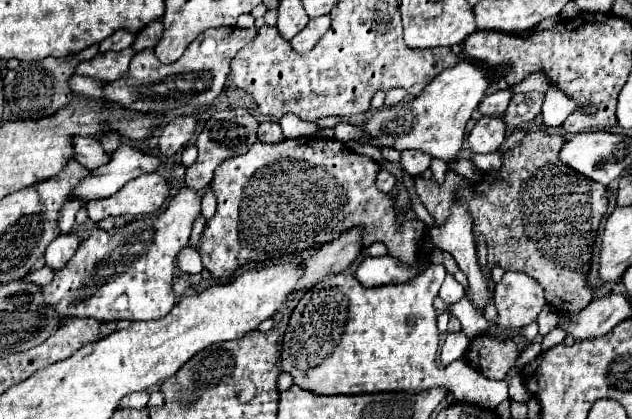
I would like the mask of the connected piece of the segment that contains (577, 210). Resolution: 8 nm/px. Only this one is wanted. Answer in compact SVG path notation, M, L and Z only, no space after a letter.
M532 131L518 145L504 151L502 169L486 173L478 185L452 173L446 173L442 185L422 177L416 177L414 183L436 225L448 219L452 195L458 193L460 185L458 195L472 213L474 235L484 235L486 239L488 263L498 261L506 271L522 271L536 279L546 291L546 303L556 311L580 313L594 295L588 285L588 269L600 219L608 211L608 197L604 185L560 165L558 153L562 145L560 135Z

